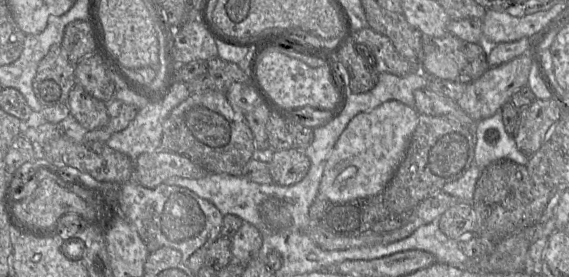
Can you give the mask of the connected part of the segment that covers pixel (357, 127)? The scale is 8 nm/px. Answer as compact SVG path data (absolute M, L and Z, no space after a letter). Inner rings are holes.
M389 100L376 108L353 117L335 143L319 185L319 194L330 201L349 201L383 193L405 157L413 132L419 121L419 112L400 101Z

